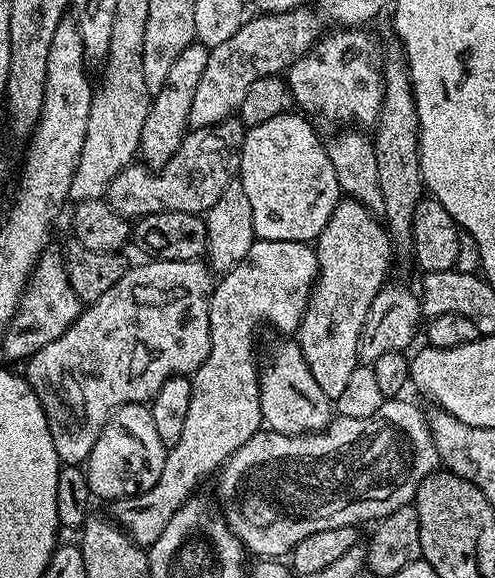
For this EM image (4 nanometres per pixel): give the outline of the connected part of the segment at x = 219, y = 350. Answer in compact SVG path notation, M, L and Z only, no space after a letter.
M255 238L252 249L240 260L231 271L225 272L222 279L213 284L210 293L210 352L190 379L192 401L188 401L188 421L184 421L184 430L180 433L180 441L169 448L164 461L164 469L160 473L160 481L131 499L116 499L109 504L109 514L115 523L127 532L131 539L143 549L148 549L168 529L168 521L176 513L176 509L187 506L190 494L198 487L198 482L205 475L219 470L263 426L261 411L261 385L259 383L260 364L254 360L254 330L261 323L270 322L278 331L297 332L302 323L302 315L306 312L306 304L310 301L310 292L314 289L314 280L318 278L318 253L310 243L296 241L268 241Z

